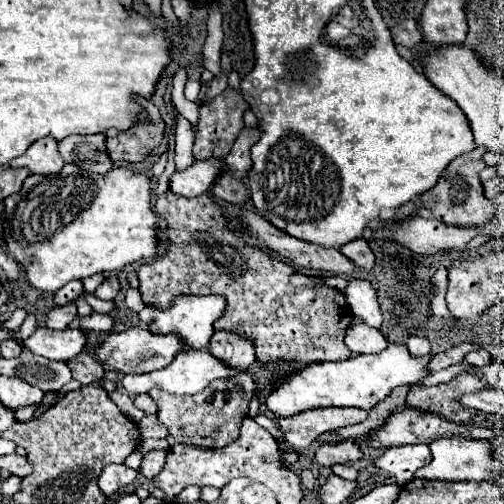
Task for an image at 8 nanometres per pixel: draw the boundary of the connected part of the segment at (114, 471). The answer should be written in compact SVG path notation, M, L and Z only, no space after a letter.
M108 465L108 467L104 467L104 471L100 475L100 489L106 495L112 495L120 487L132 483L136 479L136 475L138 473L126 465Z

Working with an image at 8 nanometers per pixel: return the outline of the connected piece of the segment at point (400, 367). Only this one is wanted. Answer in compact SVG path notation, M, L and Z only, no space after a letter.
M388 343L388 347L376 355L356 355L346 361L328 361L328 363L312 363L280 381L266 397L266 405L274 415L296 415L300 411L316 409L316 407L360 407L372 409L378 401L390 395L394 387L412 385L430 375L428 363L432 355L414 357L410 355L406 345Z

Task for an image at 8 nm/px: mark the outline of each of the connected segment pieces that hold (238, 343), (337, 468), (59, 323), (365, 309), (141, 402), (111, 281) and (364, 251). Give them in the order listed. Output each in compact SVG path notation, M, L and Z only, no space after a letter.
M216 329L208 349L212 349L212 355L216 355L218 359L232 363L232 367L240 367L240 371L246 371L256 359L254 341L244 335L238 335L236 331Z
M334 465L332 473L342 477L342 479L348 479L348 481L354 481L358 477L358 471L354 467L350 467L350 465Z
M68 303L62 307L54 307L48 313L48 327L50 329L66 329L66 325L76 317L76 303Z
M364 279L350 281L344 291L344 297L350 305L352 315L360 315L368 325L376 329L382 325L382 311L380 311L378 295L374 287L370 285L370 281L364 281Z
M140 393L140 395L134 395L134 405L138 407L138 409L142 409L146 415L154 415L156 413L156 403L154 403L154 399L148 395L148 393Z
M112 273L112 275L108 275L106 277L106 281L96 289L96 297L100 297L100 299L114 299L116 295L118 295L118 291L120 291L120 283L118 283L118 277Z
M354 239L340 247L340 253L346 255L356 267L370 271L374 267L374 253L370 251L368 243L364 239Z

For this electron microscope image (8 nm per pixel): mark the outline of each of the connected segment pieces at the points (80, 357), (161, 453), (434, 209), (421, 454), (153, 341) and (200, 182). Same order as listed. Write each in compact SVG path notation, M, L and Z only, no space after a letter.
M84 347L82 353L78 353L74 359L70 359L68 361L68 367L72 371L72 379L80 381L82 385L88 385L92 381L98 381L104 375L102 363L90 353L88 347Z
M154 449L154 451L148 451L142 459L140 465L140 472L148 479L154 479L154 477L160 473L166 460L166 451L164 449Z
M476 147L468 155L460 155L458 159L454 159L448 165L448 169L444 171L444 175L438 179L438 183L430 191L420 195L420 203L428 211L430 217L434 217L446 225L454 225L454 227L488 225L488 221L498 211L498 203L484 197L484 189L482 189L482 183L478 179L478 173L486 167L482 161L484 151L486 151L486 147Z
M404 445L386 449L372 461L372 465L396 477L396 483L402 487L414 477L416 469L428 465L430 461L432 461L432 451L428 445Z
M130 327L122 333L112 333L96 351L98 359L106 365L112 367L114 371L120 373L148 373L154 369L162 369L168 367L174 359L176 353L184 351L186 345L182 341L182 337L178 333L152 333L148 329L140 329L140 327Z
M212 157L212 159L204 159L204 161L194 161L194 165L188 167L188 171L176 171L170 177L170 187L178 195L198 197L198 195L208 193L210 187L214 185L214 181L224 171L228 171L224 159Z

